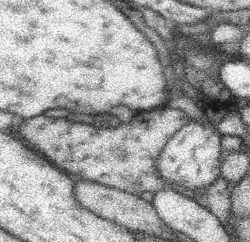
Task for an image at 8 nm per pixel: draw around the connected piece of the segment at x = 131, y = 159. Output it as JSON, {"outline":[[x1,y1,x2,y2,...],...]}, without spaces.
{"outline":[[153,108,138,111,133,119,113,129,99,129,87,123,65,118,50,119,43,114,23,120,18,132,26,145,40,153,61,171,81,180,89,180,130,194,156,192,166,183,156,172,155,164,166,141,191,119,181,110]]}

